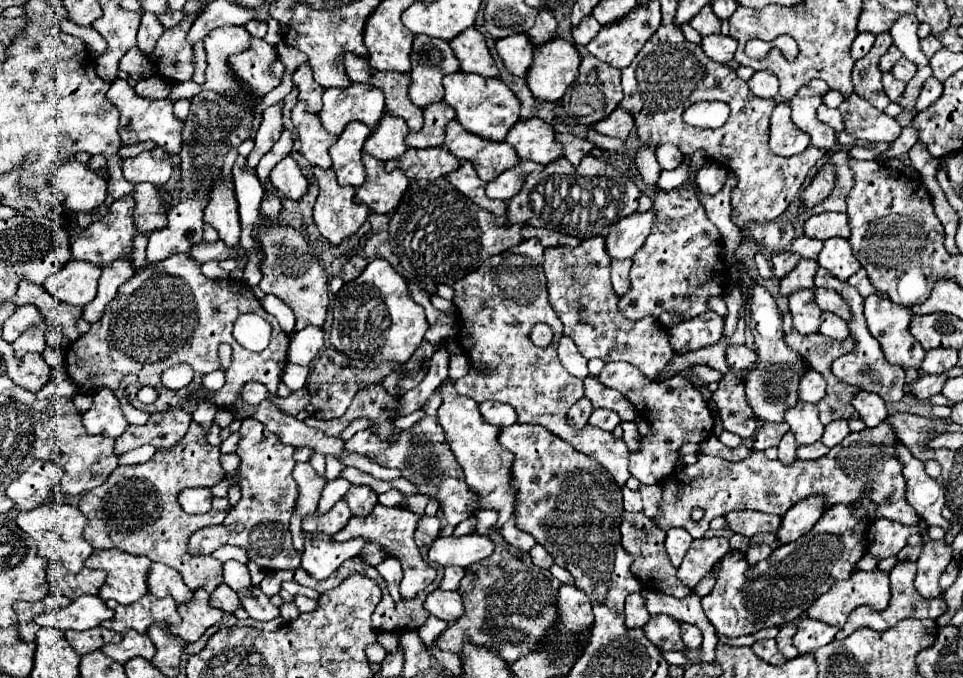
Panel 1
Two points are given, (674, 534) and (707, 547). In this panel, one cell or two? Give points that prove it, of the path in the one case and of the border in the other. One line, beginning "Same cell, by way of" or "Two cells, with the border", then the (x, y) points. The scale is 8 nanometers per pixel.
Two cells, with the border (677, 569), (680, 567), (682, 560), (686, 557), (686, 554), (688, 553), (690, 546), (692, 545), (693, 539)

